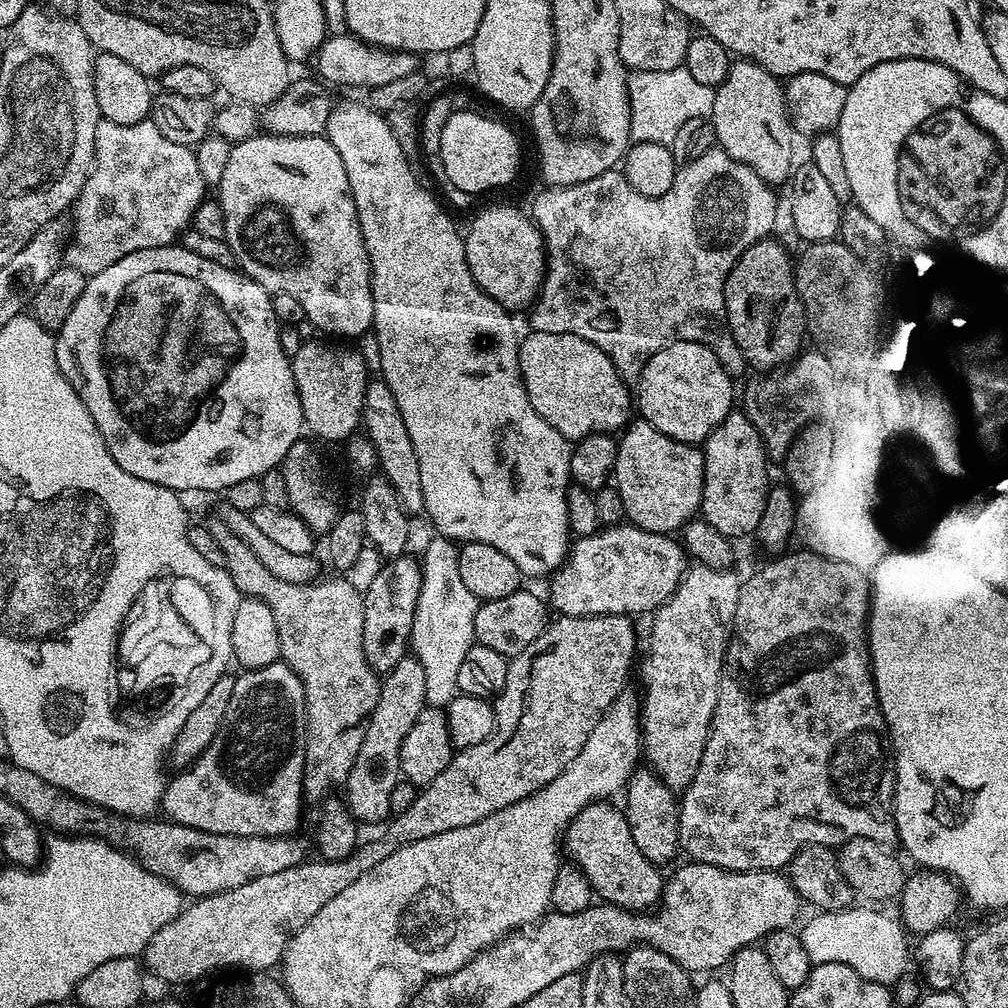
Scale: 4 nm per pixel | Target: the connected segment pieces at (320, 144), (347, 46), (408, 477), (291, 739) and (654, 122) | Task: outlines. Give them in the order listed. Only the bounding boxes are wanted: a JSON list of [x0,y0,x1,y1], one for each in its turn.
[[218,134,372,338],[315,34,421,90],[362,378,423,514],[159,662,304,836],[628,66,715,146]]

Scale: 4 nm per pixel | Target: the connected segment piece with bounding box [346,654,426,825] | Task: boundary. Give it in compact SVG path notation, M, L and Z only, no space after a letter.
M405 654L389 672L383 673L376 708L362 728L362 746L346 781L346 803L353 820L364 824L387 821L390 816L390 794L400 774L400 747L414 726L414 718L425 708L426 683L422 666L411 654Z

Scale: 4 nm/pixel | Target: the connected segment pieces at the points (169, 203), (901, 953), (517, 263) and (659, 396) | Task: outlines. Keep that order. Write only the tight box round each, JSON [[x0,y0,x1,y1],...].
[[62,118,206,278],[799,906,910,985],[463,204,546,310],[638,340,733,445]]

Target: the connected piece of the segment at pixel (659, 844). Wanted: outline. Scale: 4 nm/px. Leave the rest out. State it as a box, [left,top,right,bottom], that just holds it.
[622,766,680,866]

